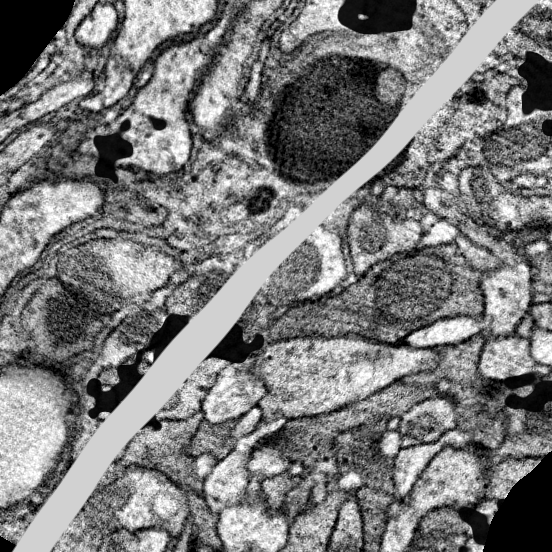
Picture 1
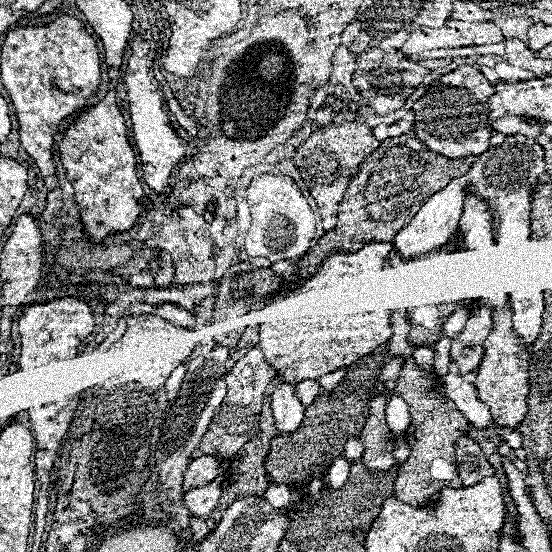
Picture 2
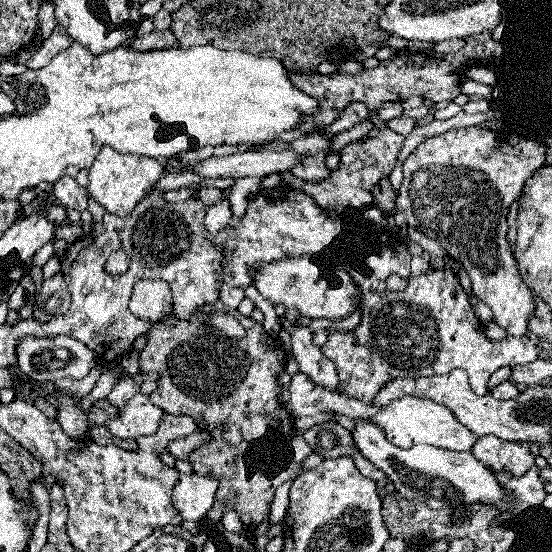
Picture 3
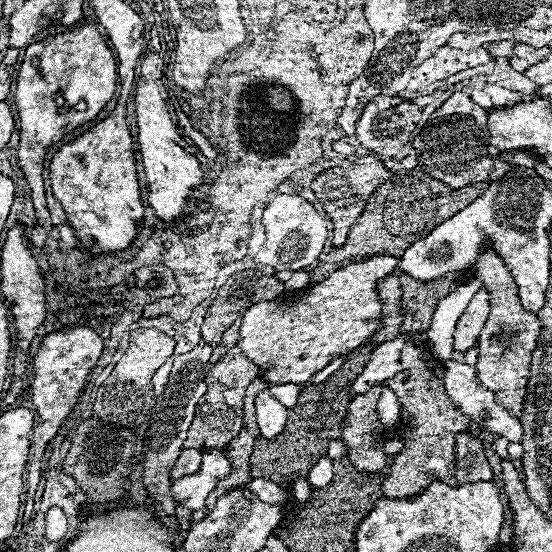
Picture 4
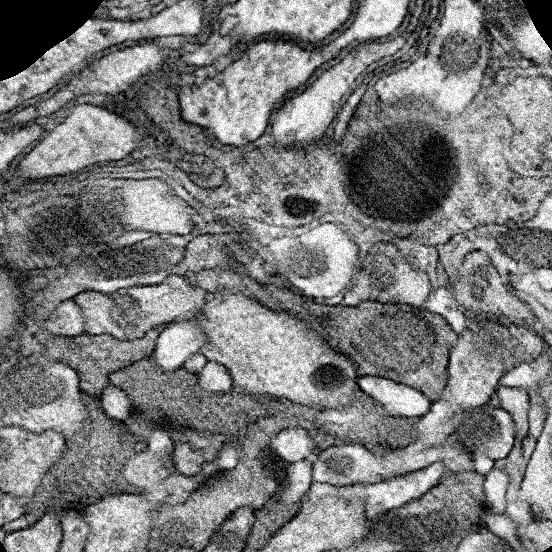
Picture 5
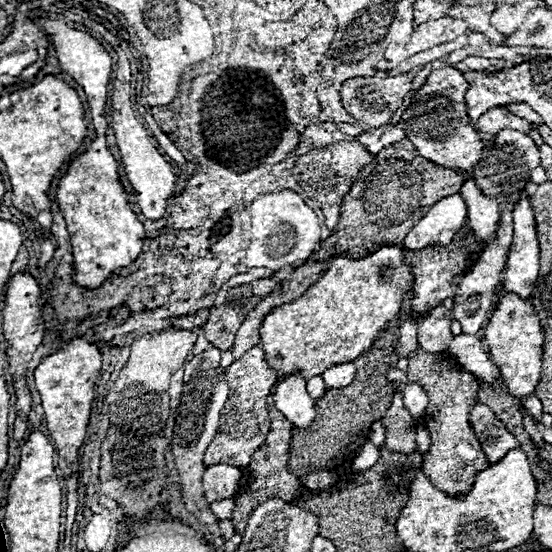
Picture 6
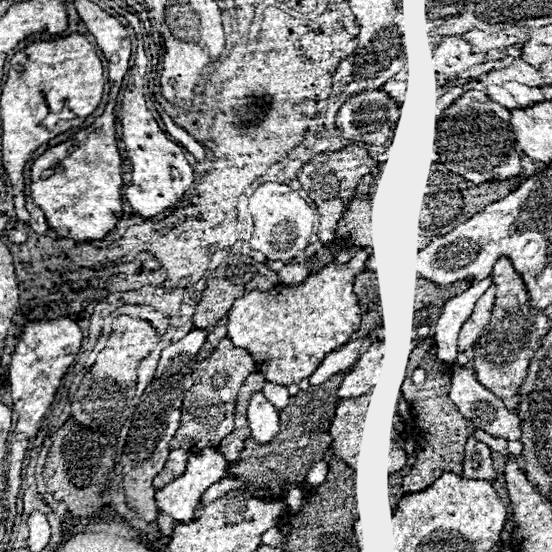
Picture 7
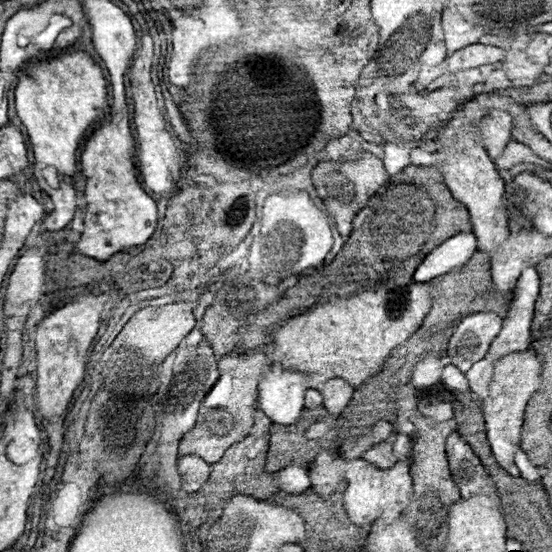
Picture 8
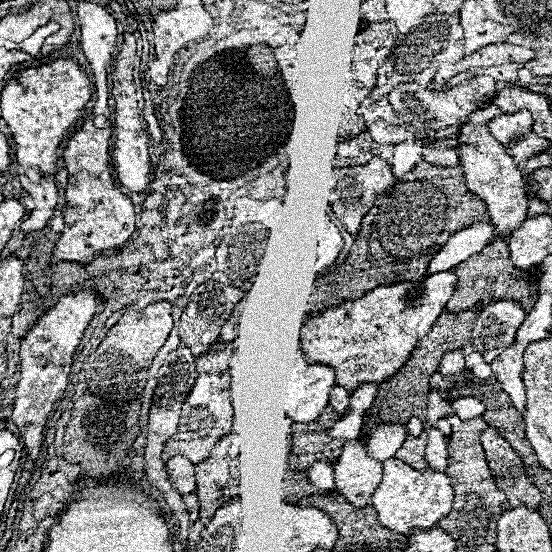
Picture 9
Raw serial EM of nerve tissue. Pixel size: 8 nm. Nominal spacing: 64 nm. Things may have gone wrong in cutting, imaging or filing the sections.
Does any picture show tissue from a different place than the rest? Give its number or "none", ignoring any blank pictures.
3

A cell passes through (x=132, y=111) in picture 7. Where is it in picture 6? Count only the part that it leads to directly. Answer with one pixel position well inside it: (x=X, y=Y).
(x=152, y=176)

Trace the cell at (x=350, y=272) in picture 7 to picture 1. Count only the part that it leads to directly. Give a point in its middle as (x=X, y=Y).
(x=312, y=379)

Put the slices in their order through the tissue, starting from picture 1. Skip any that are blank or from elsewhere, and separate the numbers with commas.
1, 9, 8, 5, 6, 2, 4, 7

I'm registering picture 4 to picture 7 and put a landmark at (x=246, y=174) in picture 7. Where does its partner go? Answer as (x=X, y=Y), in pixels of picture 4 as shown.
(x=262, y=184)

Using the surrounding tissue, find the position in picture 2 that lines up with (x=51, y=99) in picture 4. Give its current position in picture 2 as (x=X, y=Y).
(x=37, y=83)

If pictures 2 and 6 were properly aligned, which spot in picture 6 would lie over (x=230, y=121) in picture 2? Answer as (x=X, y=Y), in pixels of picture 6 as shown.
(x=223, y=147)

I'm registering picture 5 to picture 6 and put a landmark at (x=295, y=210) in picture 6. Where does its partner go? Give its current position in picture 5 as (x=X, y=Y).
(x=344, y=264)

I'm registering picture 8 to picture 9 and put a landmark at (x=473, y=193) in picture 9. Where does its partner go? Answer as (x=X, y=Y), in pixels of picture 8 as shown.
(x=457, y=200)

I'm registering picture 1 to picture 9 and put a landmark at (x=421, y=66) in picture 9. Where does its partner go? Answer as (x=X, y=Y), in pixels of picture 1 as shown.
(x=506, y=162)

